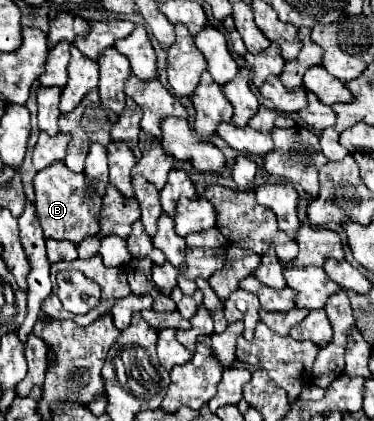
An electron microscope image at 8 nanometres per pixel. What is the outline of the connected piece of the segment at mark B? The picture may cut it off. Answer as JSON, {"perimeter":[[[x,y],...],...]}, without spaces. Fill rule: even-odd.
{"perimeter":[[[55,162],[39,170],[33,184],[35,184],[37,222],[41,224],[45,238],[69,240],[73,244],[79,244],[85,236],[95,234],[99,230],[97,218],[101,210],[101,196],[91,194],[89,186],[85,184],[85,174],[75,174],[67,170],[63,162]]]}

